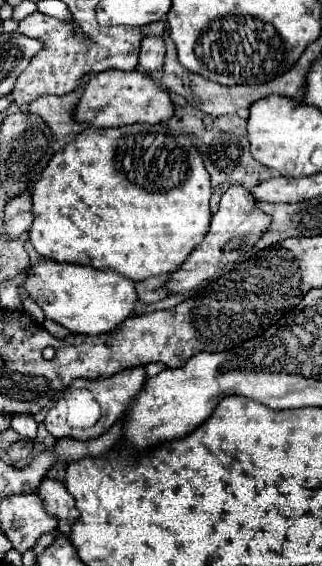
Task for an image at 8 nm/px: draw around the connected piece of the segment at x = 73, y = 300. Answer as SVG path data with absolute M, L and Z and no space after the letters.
M42 260L28 268L22 288L44 310L44 316L64 326L72 334L104 334L130 316L136 304L134 282L108 270L82 264Z

